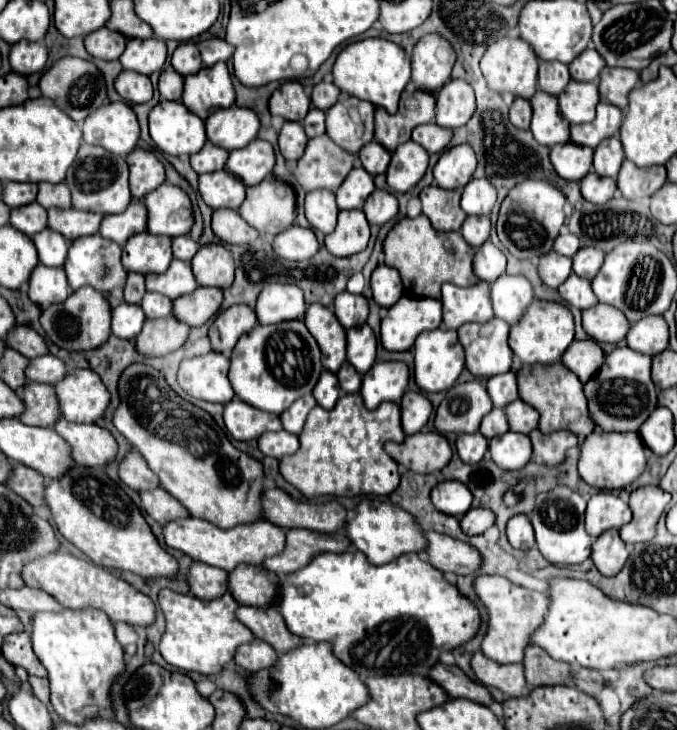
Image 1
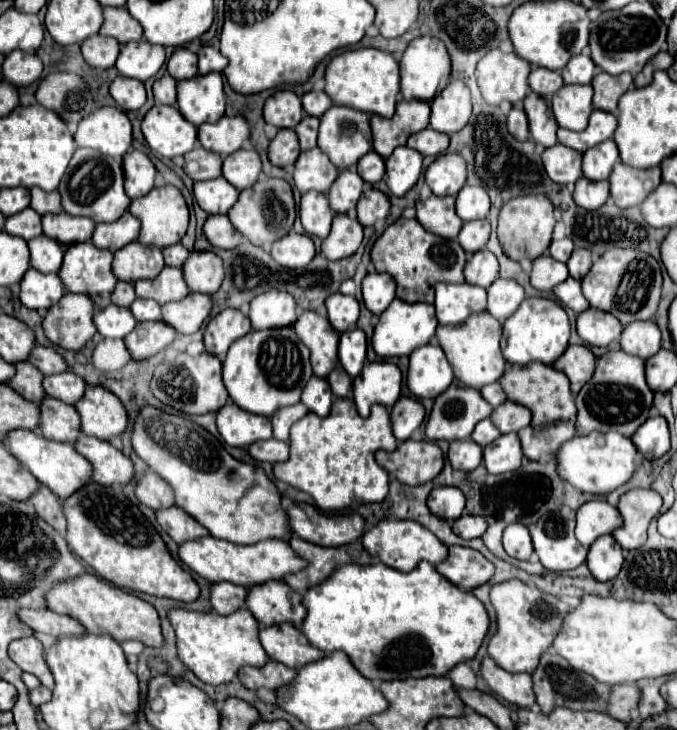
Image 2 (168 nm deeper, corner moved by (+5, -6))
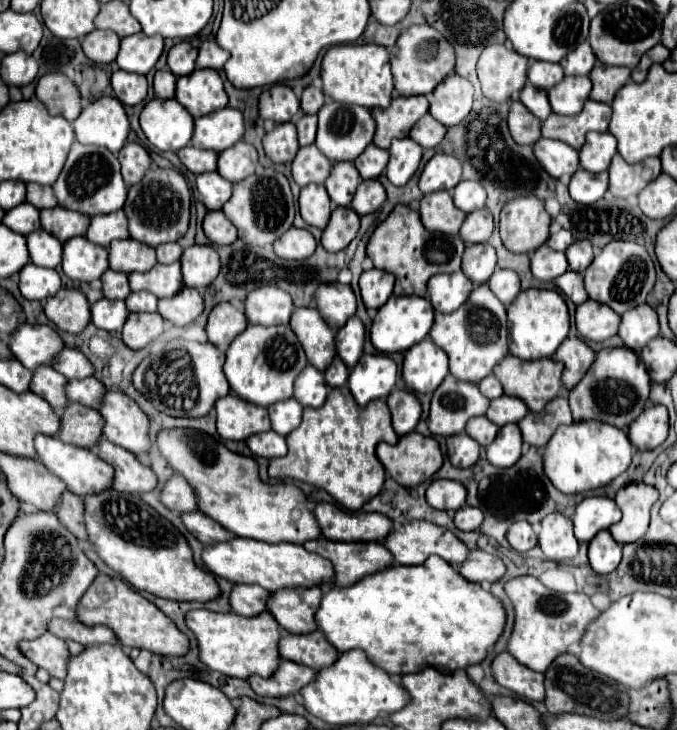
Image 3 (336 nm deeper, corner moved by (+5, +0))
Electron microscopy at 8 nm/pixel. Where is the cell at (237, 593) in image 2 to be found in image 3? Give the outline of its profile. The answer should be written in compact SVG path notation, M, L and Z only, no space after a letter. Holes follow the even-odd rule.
M237 584L231 592L231 606L233 612L243 616L257 616L261 612L267 612L271 592L263 590L261 586L249 586L249 584Z

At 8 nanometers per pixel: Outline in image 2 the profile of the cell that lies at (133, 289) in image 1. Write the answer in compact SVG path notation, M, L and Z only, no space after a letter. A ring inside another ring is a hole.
M119 282L119 286L115 286L113 296L111 296L113 304L121 306L121 308L129 308L135 298L137 296L135 296L135 288L133 288L131 282Z

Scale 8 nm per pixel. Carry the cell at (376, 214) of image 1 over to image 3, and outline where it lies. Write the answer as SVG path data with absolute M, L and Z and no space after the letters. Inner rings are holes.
M363 180L353 196L353 202L351 202L351 208L359 214L359 216L365 216L365 214L371 214L375 212L377 208L381 208L381 204L385 202L385 188L379 180Z

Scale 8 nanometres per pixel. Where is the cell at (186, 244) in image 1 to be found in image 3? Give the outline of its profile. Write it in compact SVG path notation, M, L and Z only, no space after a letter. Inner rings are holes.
M171 242L171 244L157 246L155 252L157 252L157 262L159 264L171 264L171 262L177 262L181 258L183 248L177 242Z

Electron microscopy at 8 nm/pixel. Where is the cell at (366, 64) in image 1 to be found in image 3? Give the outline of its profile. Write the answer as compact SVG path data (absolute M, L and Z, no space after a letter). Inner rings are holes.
M345 44L331 46L321 62L323 94L335 102L359 104L365 108L387 108L393 92L393 76L389 66L389 52L377 44Z

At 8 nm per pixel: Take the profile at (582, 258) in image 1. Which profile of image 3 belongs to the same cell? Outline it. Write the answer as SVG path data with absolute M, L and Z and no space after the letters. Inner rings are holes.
M575 240L571 248L567 248L569 268L575 272L585 272L587 266L593 262L593 246L589 240Z

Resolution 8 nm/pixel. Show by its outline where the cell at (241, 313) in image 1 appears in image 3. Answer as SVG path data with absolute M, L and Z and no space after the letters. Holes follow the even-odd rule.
M221 302L217 304L207 320L207 336L209 342L215 344L221 352L227 352L229 344L237 334L241 334L247 328L247 318L243 312L239 312L233 304Z

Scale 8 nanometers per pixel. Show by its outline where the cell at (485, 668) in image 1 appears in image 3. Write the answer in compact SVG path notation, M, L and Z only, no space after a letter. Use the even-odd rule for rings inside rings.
M501 652L493 664L493 676L495 680L505 686L507 690L527 698L527 700L533 700L533 702L539 702L545 698L545 686L543 686L543 680L545 676L541 672L535 672L523 664L519 664L509 652Z

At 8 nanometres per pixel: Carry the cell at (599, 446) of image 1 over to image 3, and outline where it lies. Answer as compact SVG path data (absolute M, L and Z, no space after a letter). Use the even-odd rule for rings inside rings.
M581 420L559 426L543 450L543 472L551 484L563 494L579 494L607 486L613 478L623 474L633 456L633 444L627 434L601 420Z

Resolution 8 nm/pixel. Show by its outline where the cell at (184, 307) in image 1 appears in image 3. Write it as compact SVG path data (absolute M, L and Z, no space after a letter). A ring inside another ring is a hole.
M183 286L175 296L159 300L159 314L175 326L191 324L203 312L203 296L195 288Z

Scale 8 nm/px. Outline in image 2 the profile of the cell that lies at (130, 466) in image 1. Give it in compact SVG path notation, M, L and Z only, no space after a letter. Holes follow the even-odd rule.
M147 470L137 482L135 482L135 496L141 504L159 510L159 508L167 508L173 504L173 494L171 488L163 482L163 478L159 478L155 472Z

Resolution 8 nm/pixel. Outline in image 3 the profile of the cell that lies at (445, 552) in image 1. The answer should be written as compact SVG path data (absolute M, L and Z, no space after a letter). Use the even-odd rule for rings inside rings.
M471 550L469 558L461 564L461 576L467 578L469 582L475 584L483 584L483 582L497 582L505 576L507 568L503 564L503 560L495 554L487 554L483 550Z

